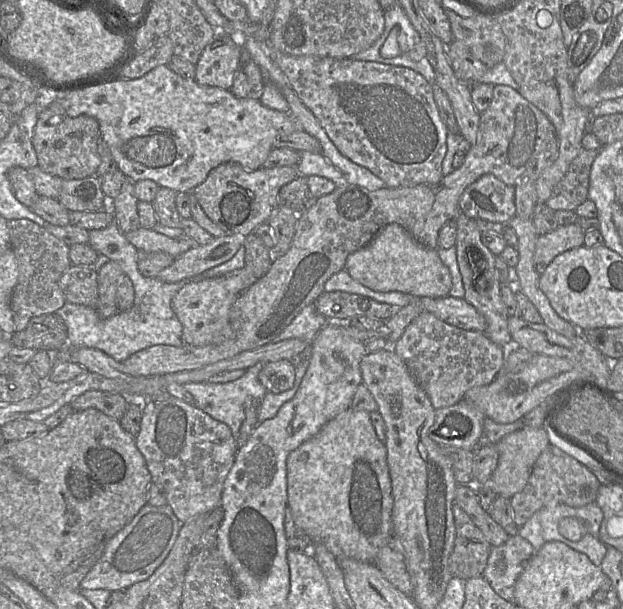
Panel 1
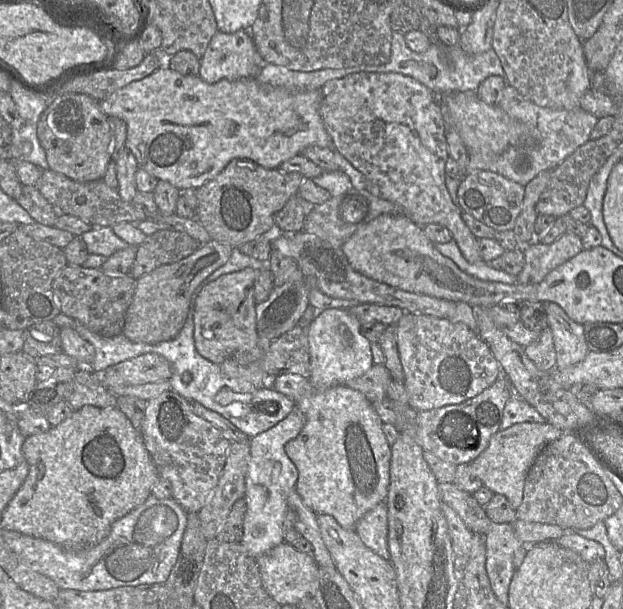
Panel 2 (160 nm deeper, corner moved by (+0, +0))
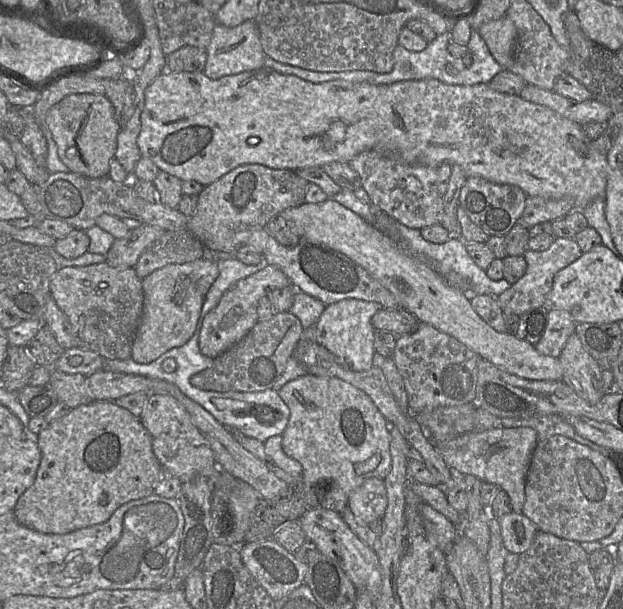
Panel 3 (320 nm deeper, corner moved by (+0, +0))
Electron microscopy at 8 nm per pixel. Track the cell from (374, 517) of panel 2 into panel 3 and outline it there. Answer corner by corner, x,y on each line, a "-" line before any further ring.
369,478
349,496
348,507
360,525
383,518
388,505
384,479

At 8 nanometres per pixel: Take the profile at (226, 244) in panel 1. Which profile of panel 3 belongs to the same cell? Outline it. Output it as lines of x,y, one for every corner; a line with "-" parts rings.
205,256
184,264
169,264
142,279
143,310
131,349
135,362
151,363
193,336
205,296
219,275
216,261
215,257

